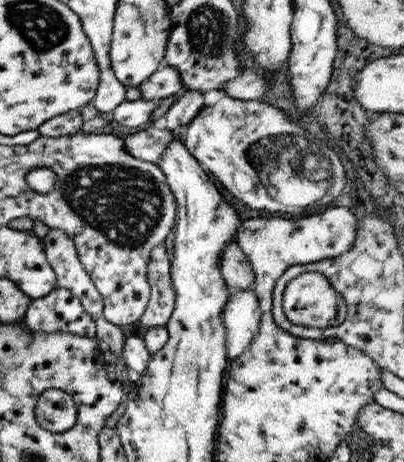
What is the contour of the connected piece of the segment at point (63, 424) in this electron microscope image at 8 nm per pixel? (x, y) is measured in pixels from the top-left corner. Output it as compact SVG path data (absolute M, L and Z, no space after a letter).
M46 389L37 402L36 416L46 430L67 434L77 422L77 407L66 391Z

